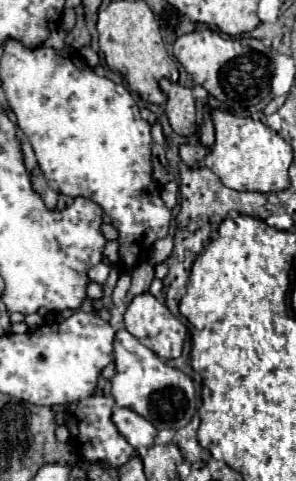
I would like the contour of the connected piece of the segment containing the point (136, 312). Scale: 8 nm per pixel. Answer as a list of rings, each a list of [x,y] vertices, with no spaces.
[[[142,293],[132,299],[124,313],[124,327],[128,333],[132,333],[140,343],[144,343],[148,349],[152,349],[160,359],[168,361],[174,357],[180,357],[184,337],[186,337],[186,327],[168,311],[164,303],[160,303],[154,295]]]

